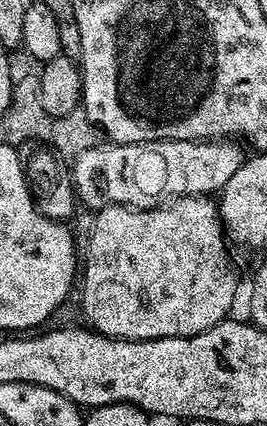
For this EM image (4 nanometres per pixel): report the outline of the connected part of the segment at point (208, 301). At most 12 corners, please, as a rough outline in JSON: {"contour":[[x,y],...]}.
{"contour":[[214,199],[107,204],[81,264],[114,340],[228,319]]}

